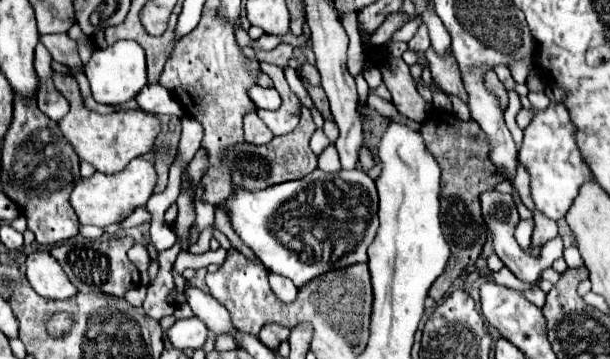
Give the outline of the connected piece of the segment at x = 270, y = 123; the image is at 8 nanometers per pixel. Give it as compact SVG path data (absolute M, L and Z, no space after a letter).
M261 63L261 69L273 79L273 87L283 97L283 105L277 111L259 111L259 117L273 131L273 135L287 135L297 127L299 117L301 117L299 113L301 113L303 105L301 105L299 97L289 89L281 67L269 65L269 63Z

